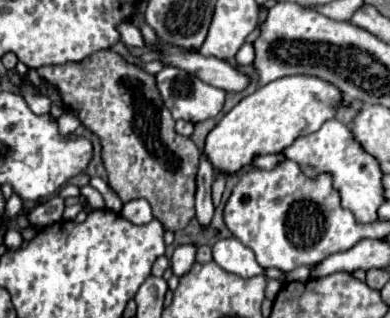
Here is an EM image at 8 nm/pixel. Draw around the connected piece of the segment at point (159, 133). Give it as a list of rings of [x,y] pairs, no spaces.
[[[111,49],[99,51],[97,55],[93,55],[93,59],[89,59],[89,63],[81,63],[81,67],[77,67],[77,63],[65,63],[61,67],[39,67],[37,73],[45,83],[53,85],[59,91],[63,107],[75,111],[81,125],[99,137],[101,161],[107,169],[107,183],[123,203],[133,201],[137,197],[147,199],[151,203],[153,217],[161,221],[165,231],[179,231],[195,217],[195,203],[191,209],[187,209],[187,203],[183,207],[173,207],[173,205],[165,207],[167,197],[179,201],[177,185],[191,185],[195,199],[195,175],[201,151],[189,137],[183,137],[175,131],[175,121],[161,99],[155,75],[147,73],[143,67],[127,63],[119,53]]]

